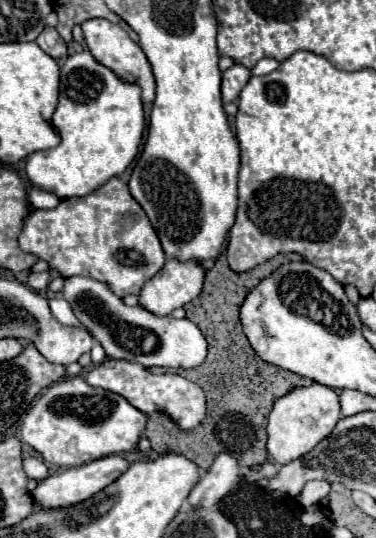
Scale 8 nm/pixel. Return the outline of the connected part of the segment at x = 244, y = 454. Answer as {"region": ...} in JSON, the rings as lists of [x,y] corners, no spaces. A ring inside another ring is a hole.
{"region":[[[220,254],[216,258],[216,264],[206,272],[204,278],[204,290],[202,294],[186,304],[186,318],[196,322],[196,326],[202,330],[202,334],[208,338],[208,358],[204,364],[200,364],[200,386],[206,388],[208,398],[208,414],[206,420],[192,432],[182,432],[166,414],[152,414],[148,416],[146,424],[146,438],[152,444],[152,450],[156,454],[168,454],[176,452],[192,460],[198,468],[208,470],[212,460],[220,452],[228,452],[236,456],[240,466],[252,466],[252,464],[264,464],[266,454],[266,422],[268,414],[272,410],[272,404],[292,392],[292,388],[310,386],[312,380],[298,376],[294,372],[288,372],[284,368],[266,364],[250,346],[246,334],[242,332],[240,324],[240,306],[246,300],[248,292],[264,280],[264,276],[270,276],[280,264],[286,262],[302,262],[304,258],[300,254],[278,254],[276,258],[260,264],[254,270],[236,274],[230,270],[226,256]]]}

